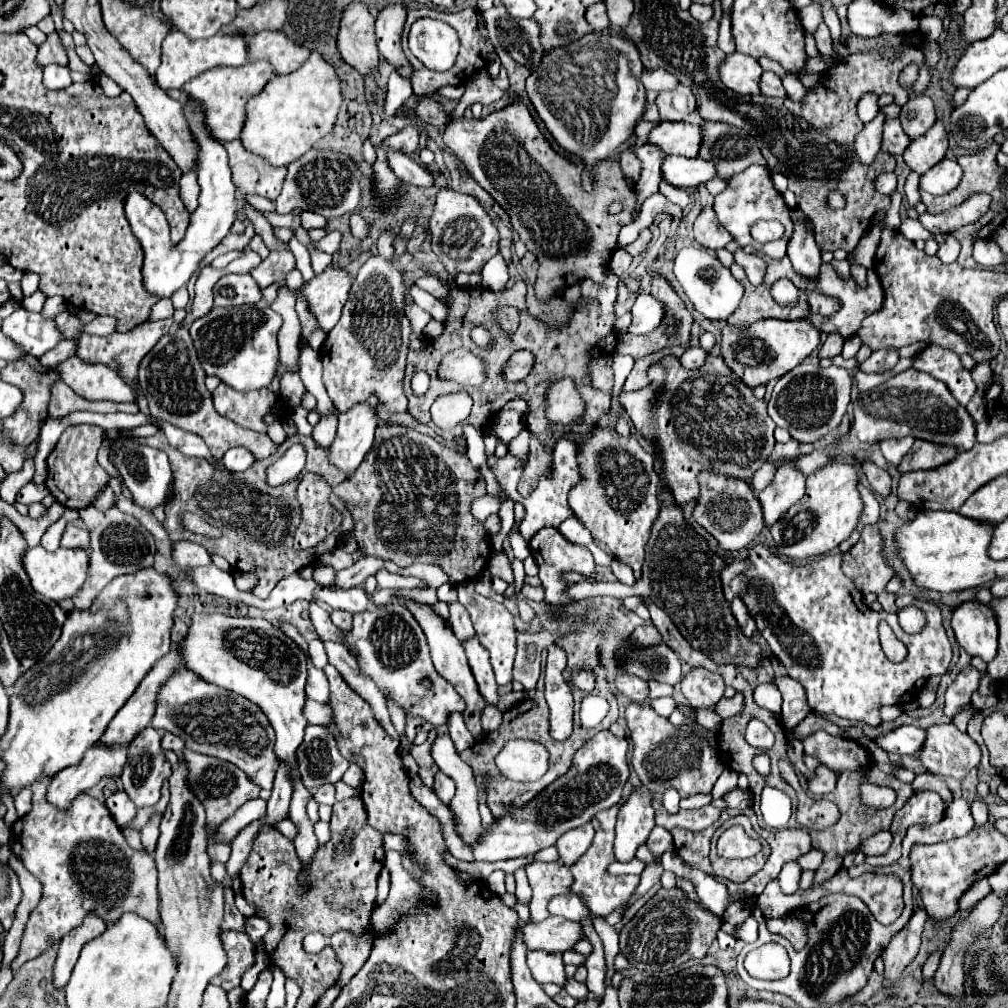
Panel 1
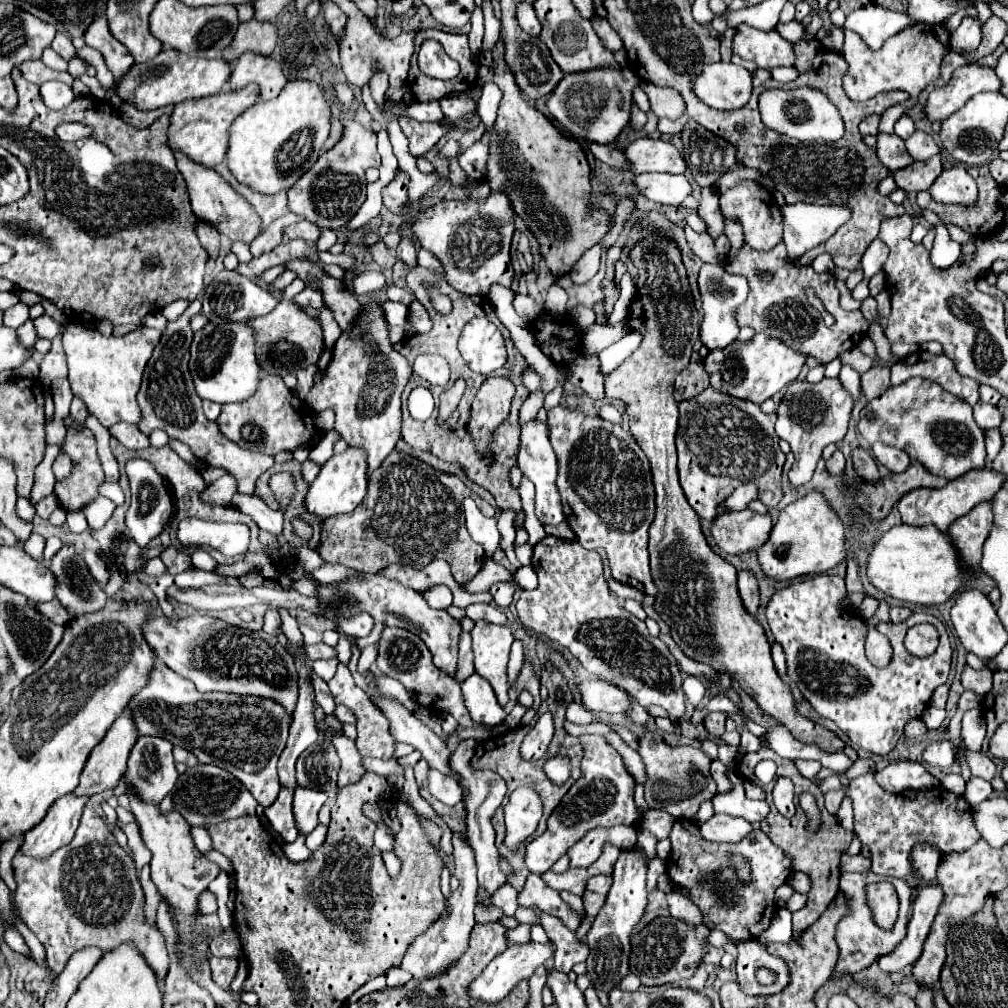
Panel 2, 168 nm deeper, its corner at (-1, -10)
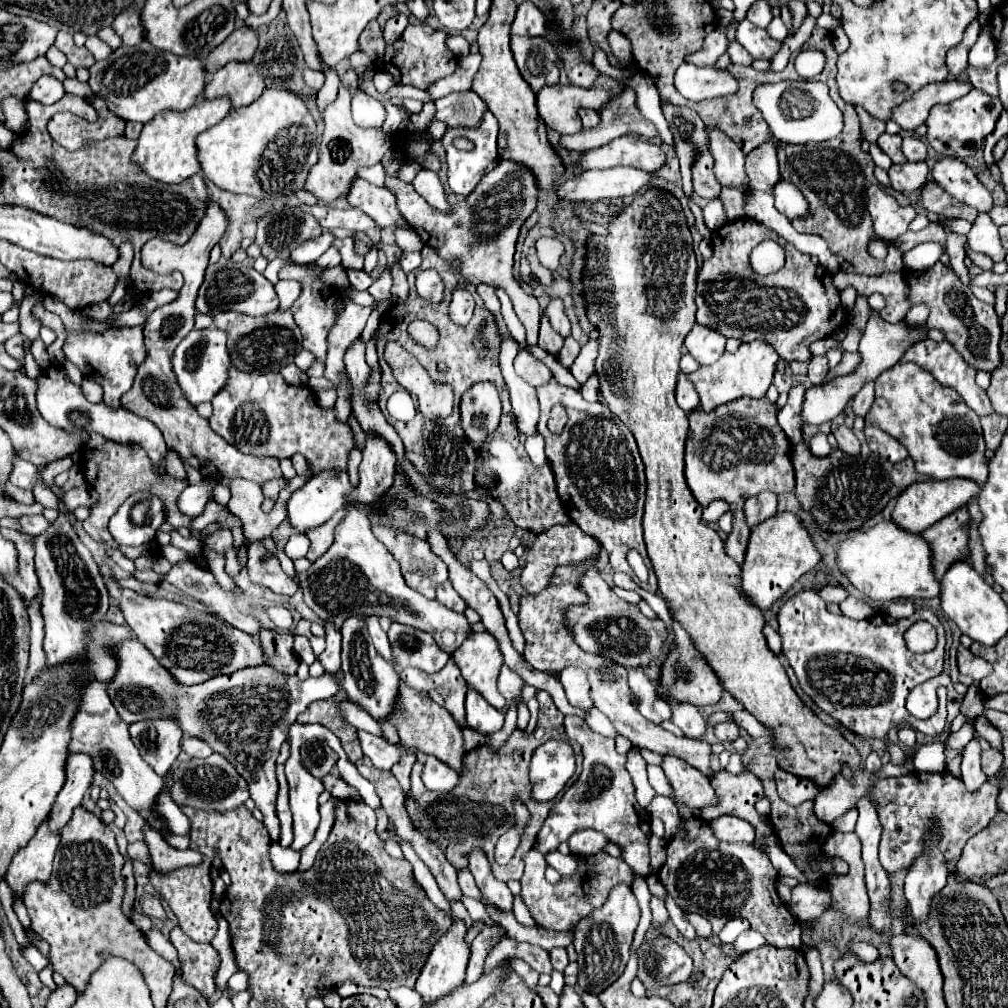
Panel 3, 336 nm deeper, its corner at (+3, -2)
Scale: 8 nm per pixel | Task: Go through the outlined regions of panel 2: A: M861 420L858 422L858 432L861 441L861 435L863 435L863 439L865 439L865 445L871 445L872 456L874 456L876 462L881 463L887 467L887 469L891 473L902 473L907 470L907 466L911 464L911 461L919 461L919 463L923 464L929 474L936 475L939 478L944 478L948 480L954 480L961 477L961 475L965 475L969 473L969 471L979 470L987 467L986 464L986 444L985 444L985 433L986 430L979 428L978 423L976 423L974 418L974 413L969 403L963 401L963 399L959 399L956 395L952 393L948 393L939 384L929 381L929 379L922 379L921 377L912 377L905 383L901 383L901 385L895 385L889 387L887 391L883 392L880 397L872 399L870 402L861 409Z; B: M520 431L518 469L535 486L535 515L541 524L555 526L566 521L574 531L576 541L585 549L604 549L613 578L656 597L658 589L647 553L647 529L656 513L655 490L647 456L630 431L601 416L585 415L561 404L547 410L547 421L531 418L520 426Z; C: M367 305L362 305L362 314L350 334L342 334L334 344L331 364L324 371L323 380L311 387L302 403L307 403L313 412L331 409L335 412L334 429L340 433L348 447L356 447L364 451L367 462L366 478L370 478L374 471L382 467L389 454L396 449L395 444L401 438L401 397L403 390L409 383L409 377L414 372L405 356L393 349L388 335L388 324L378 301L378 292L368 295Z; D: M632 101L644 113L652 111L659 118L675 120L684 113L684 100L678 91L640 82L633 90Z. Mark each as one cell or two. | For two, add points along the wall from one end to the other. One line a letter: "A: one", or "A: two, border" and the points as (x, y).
A: two, border (871, 445), (880, 440), (900, 448), (911, 460)
B: two, border (546, 421), (548, 439), (557, 461), (555, 486), (566, 520)
C: one
D: two, border (638, 84), (648, 98), (651, 110)

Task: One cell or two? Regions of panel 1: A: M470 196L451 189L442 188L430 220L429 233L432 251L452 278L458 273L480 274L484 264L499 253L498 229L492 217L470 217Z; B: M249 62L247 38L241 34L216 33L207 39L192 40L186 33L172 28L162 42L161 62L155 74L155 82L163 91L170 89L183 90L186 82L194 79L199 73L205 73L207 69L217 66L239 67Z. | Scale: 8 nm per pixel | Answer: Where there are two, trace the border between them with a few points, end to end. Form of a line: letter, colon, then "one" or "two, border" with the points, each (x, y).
A: one
B: one

